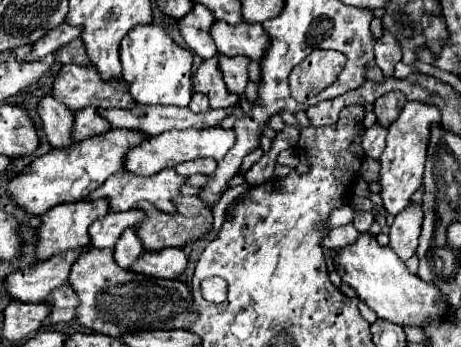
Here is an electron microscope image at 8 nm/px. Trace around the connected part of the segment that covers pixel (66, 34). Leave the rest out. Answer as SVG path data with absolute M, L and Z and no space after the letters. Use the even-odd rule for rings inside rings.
M61 23L61 27L55 27L53 31L49 31L49 35L45 35L45 39L41 39L41 43L33 45L29 59L43 59L47 53L55 53L57 49L61 49L63 45L67 45L69 41L79 37L81 29L83 27L73 27L69 23Z

